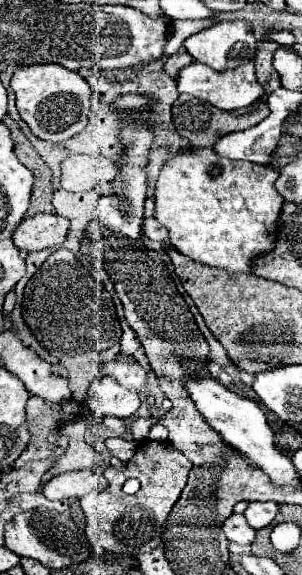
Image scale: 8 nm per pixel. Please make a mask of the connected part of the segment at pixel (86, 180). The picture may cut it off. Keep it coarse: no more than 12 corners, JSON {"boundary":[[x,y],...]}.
{"boundary":[[104,155],[62,163],[66,191],[90,191],[114,181],[118,165]]}

